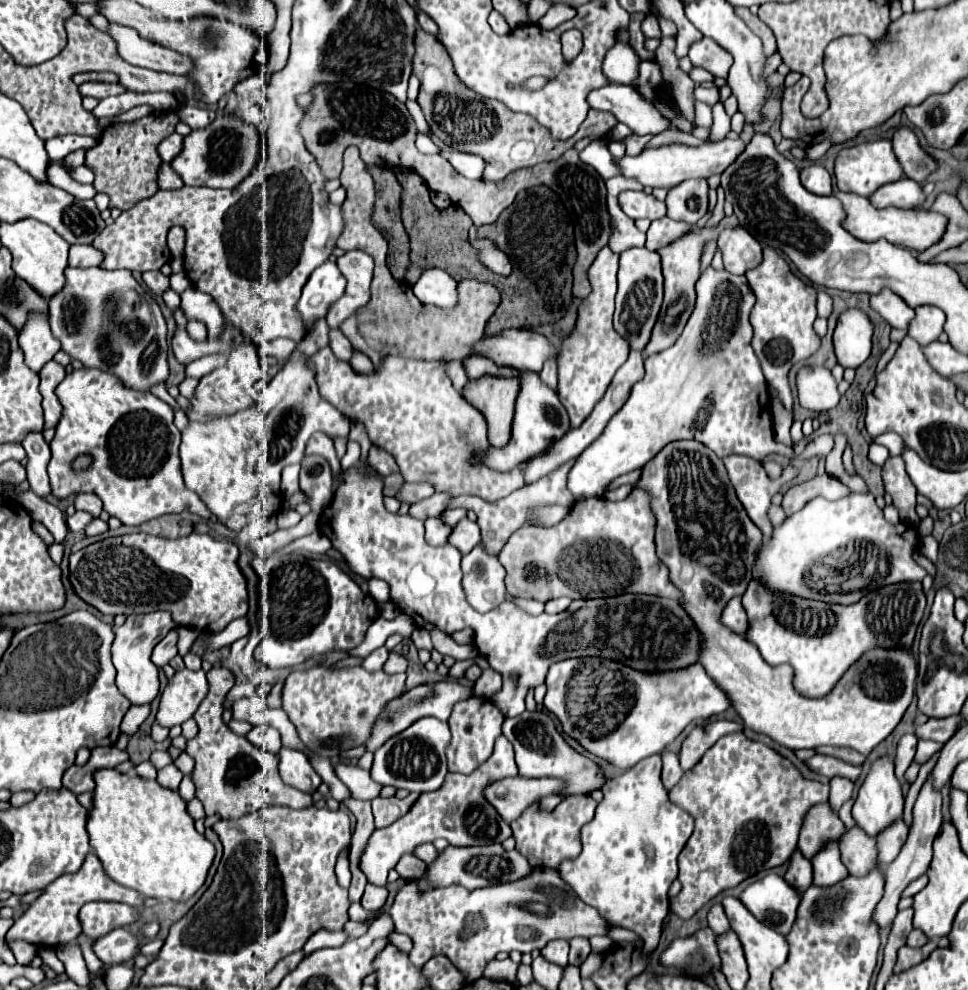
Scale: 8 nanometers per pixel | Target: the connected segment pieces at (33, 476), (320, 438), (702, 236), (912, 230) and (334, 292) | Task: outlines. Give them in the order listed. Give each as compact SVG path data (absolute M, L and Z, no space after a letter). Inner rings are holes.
M26 433L26 437L22 439L22 447L26 449L26 455L28 455L26 473L28 473L30 489L40 497L50 495L52 489L46 475L46 465L50 461L48 443L42 439L42 433Z
M314 433L306 445L306 455L322 455L330 461L330 467L334 471L334 475L338 475L340 471L340 459L336 457L336 449L334 449L334 441L330 437L326 437L326 433Z
M724 217L716 227L710 227L710 229L704 229L704 227L694 227L692 231L684 233L682 237L678 237L676 241L668 243L666 247L658 249L660 257L662 257L662 273L664 273L664 303L662 303L662 311L658 315L658 321L654 325L654 331L652 331L652 339L650 343L646 345L646 355L652 355L652 353L660 353L664 349L668 349L670 345L674 345L674 341L680 337L690 313L694 311L694 303L696 303L696 289L694 289L694 283L698 281L700 277L700 259L702 259L702 253L704 253L704 247L708 241L712 239L718 239L718 235L728 229L728 227L736 227L738 221L736 217Z
M834 193L842 207L844 207L844 221L842 227L846 227L856 239L860 241L878 241L880 237L894 243L894 245L902 245L906 249L916 249L916 251L924 251L930 245L934 245L944 229L948 219L942 213L934 213L934 211L920 211L920 209L900 209L900 207L884 207L884 209L876 209L874 205L870 205L868 197L856 195L856 193Z
M326 261L318 269L314 269L296 305L306 335L312 331L318 319L326 319L330 305L338 301L344 295L344 291L346 291L346 279L342 277L334 261Z

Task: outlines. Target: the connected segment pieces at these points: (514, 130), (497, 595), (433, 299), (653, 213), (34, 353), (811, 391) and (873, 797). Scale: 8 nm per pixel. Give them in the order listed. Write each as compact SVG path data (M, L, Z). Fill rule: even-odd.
M418 29L416 33L414 75L422 83L418 103L426 115L426 121L432 133L440 141L450 143L454 149L480 155L486 163L482 181L502 181L506 175L510 175L516 169L538 165L544 161L554 161L562 157L562 153L572 149L576 141L580 141L582 137L588 137L588 135L604 137L618 123L612 113L590 109L582 129L578 129L574 137L570 137L568 141L554 141L550 139L548 129L538 125L530 115L512 113L500 101L486 101L478 93L468 89L454 73L454 65L446 49L442 49L442 43L434 35L422 29ZM478 105L482 105L482 109L476 109Z
M482 543L462 557L462 573L466 599L476 611L486 613L506 601L504 567L496 559L496 555L490 555L484 549Z
M426 269L412 291L422 303L442 309L454 309L458 305L458 281L442 269Z
M622 191L618 197L620 209L630 219L662 219L666 215L666 203L644 191Z
M30 313L18 331L18 343L24 351L26 365L36 373L60 351L60 345L50 329L48 313Z
M804 367L798 373L798 399L810 411L834 409L840 401L838 381L826 367Z
M882 757L872 765L868 777L864 779L858 791L858 799L854 801L854 807L852 807L852 817L856 819L860 829L864 829L870 837L876 839L886 827L902 819L902 809L904 809L904 795L902 795L900 781L894 777L894 765L888 757Z

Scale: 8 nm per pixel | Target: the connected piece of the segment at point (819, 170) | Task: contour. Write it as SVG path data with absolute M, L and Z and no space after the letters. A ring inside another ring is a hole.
M814 163L810 167L804 167L800 171L800 181L814 195L830 195L832 193L832 177L818 163Z

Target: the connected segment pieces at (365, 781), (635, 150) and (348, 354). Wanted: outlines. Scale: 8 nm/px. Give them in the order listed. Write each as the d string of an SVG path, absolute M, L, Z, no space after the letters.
M338 763L334 769L336 769L338 779L350 789L352 797L356 797L356 799L374 799L374 797L378 797L382 785L372 781L370 771L364 771L358 765L346 765L346 763Z
M632 133L632 135L628 135L623 140L623 143L626 147L627 155L638 155L644 147L646 147L646 143L652 139L652 135L636 135L636 133Z
M330 329L330 349L342 361L350 361L354 355L354 347L350 345L350 341L344 337L342 331L336 331L336 329Z

